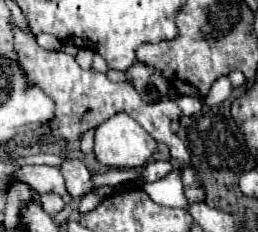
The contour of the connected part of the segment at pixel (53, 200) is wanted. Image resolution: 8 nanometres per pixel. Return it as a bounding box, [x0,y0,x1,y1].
[40,194,64,216]

